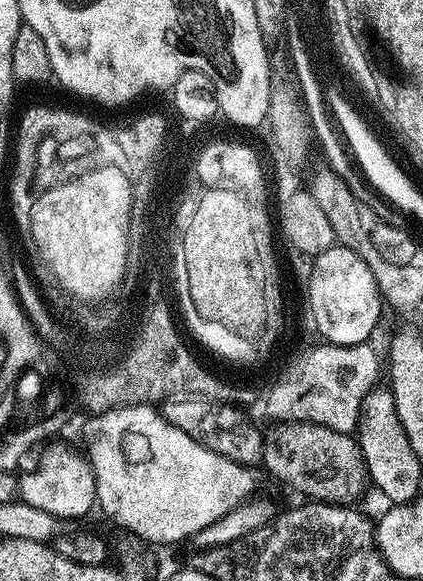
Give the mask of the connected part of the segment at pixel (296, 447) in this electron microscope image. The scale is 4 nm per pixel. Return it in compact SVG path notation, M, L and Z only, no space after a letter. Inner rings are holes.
M277 422L271 427L272 431L267 431L264 434L264 461L262 463L263 469L268 469L274 477L280 482L285 482L288 486L293 486L300 494L305 494L304 498L308 500L315 500L317 502L325 503L339 503L352 504L356 497L364 490L364 485L367 487L370 482L368 474L368 465L364 462L364 456L360 451L360 443L352 434L343 434L342 432L334 432L325 426L319 426L313 422Z

